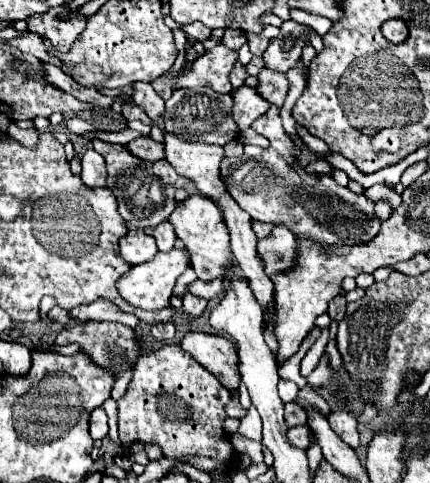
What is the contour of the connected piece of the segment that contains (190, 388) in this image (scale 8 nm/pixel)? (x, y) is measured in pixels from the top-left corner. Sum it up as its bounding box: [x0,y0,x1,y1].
[117,345,237,465]

